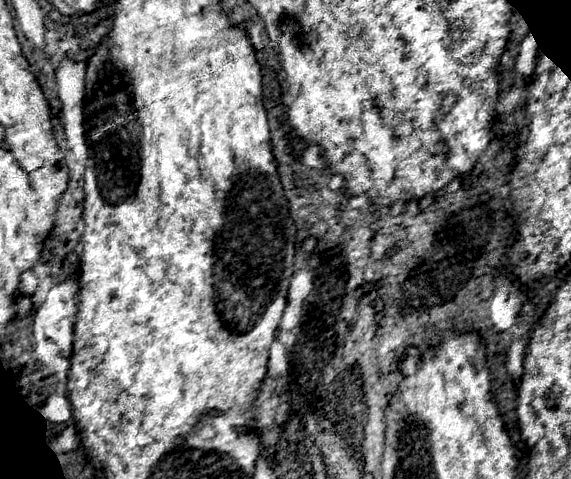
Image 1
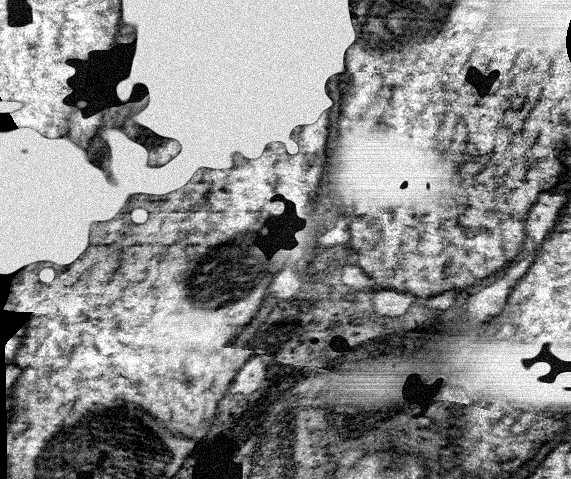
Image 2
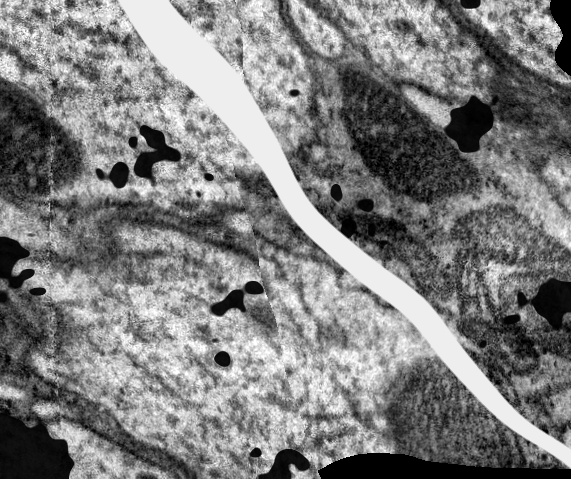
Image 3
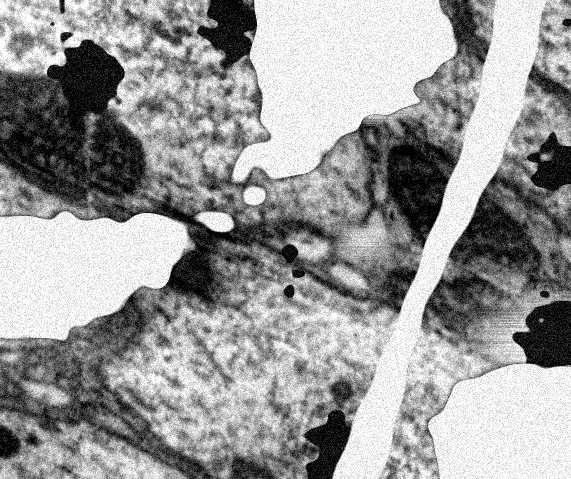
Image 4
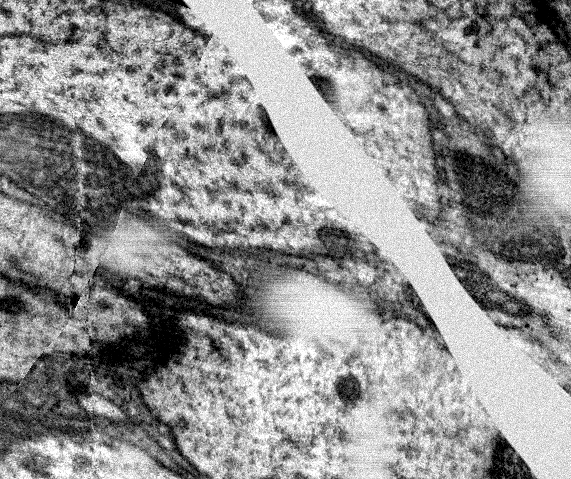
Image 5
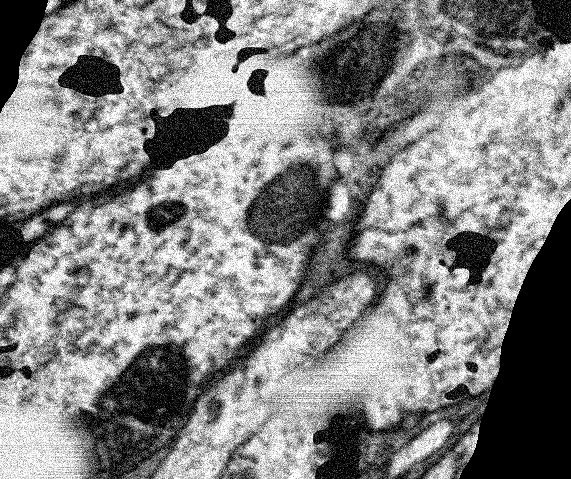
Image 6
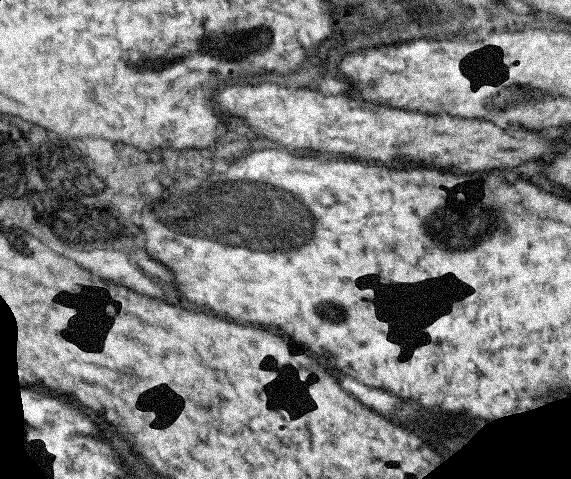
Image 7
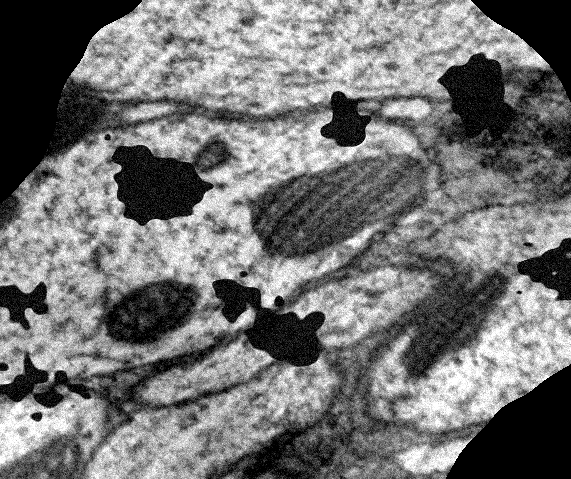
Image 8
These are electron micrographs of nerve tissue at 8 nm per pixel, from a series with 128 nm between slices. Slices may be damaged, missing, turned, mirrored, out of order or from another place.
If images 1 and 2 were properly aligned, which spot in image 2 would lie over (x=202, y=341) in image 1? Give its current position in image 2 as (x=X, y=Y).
(x=156, y=303)

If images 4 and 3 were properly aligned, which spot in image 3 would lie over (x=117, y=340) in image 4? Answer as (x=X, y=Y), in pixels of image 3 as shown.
(x=87, y=347)

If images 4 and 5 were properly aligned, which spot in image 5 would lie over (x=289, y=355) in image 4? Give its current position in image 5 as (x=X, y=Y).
(x=298, y=355)

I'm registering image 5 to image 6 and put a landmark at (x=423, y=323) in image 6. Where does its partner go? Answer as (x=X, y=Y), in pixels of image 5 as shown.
(x=276, y=410)

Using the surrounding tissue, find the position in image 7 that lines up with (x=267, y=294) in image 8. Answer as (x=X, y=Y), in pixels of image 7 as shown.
(x=338, y=178)

